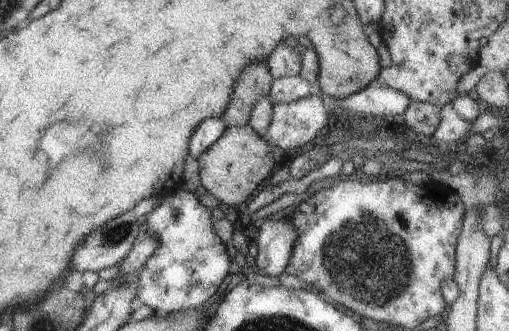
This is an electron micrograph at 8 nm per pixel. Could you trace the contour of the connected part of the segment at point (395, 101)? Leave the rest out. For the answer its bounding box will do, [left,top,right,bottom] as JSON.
[336,82,412,121]

